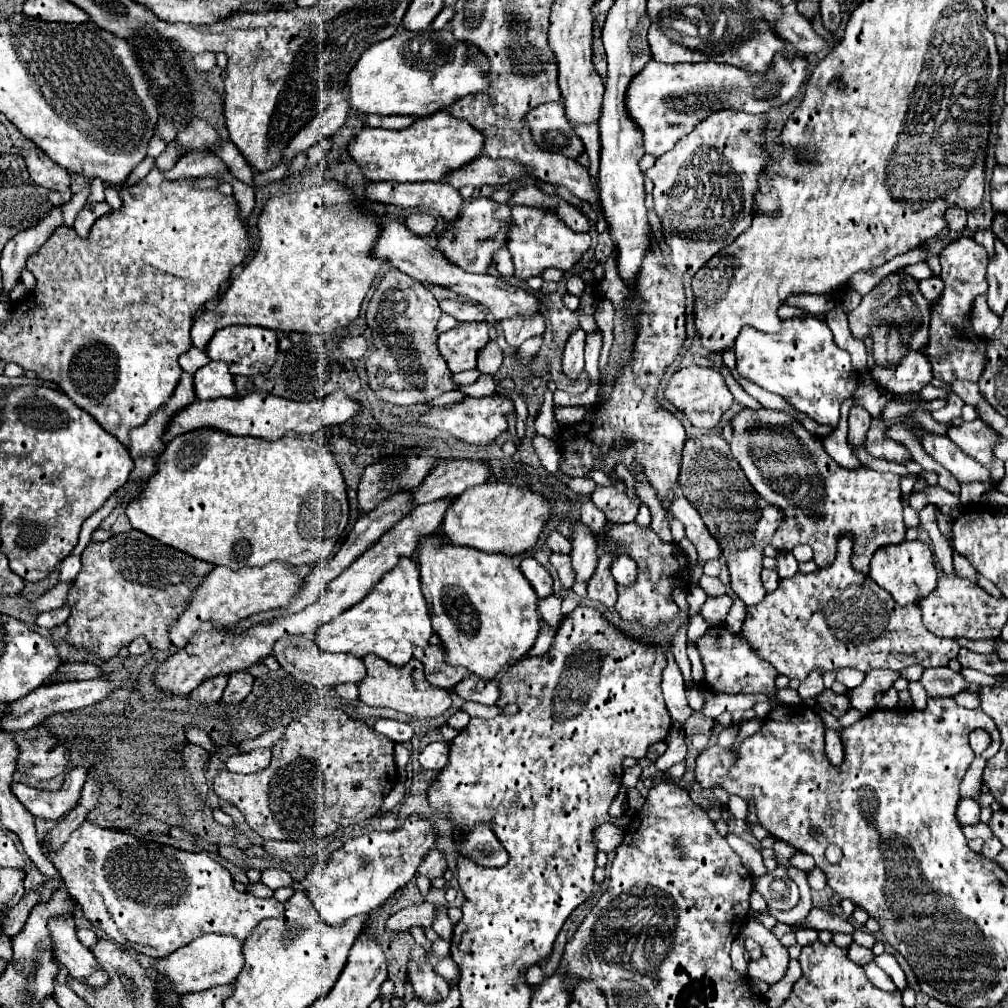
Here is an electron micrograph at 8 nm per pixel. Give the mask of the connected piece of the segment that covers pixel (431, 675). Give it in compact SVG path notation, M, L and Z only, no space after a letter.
M426 645L426 647L416 647L414 657L422 661L426 679L434 685L440 685L442 689L454 687L458 681L462 681L466 675L470 675L466 669L460 667L450 667L444 663L444 649L442 645Z

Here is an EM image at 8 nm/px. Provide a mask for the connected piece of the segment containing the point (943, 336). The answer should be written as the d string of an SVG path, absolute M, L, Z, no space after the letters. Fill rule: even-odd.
M960 237L940 253L940 265L944 291L940 299L932 305L930 337L926 347L922 347L922 353L930 359L936 379L942 379L946 383L954 379L978 381L986 367L986 345L984 339L980 339L970 325L970 309L976 295L986 293L988 289L986 285L988 255L986 249L978 245L974 239Z

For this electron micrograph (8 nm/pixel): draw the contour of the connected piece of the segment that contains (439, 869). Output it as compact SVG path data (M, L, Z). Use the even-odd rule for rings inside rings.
M430 851L426 853L426 857L422 859L422 865L418 867L418 873L428 877L428 879L436 879L442 877L446 871L446 861L438 851Z

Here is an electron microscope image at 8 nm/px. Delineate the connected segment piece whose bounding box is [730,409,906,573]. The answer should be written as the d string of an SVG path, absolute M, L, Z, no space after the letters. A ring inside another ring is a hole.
M770 409L752 413L754 415L746 423L752 429L744 429L740 433L740 427L736 427L730 447L754 491L768 503L780 503L780 509L786 513L782 525L770 541L774 549L792 551L800 543L810 545L814 549L816 565L828 567L836 559L838 533L854 533L854 569L868 573L870 559L876 549L904 541L906 525L902 521L900 475L874 473L864 469L848 471L824 451L816 435L802 431L800 425L786 425L796 423L790 415ZM776 425L782 427L778 429ZM808 469L812 469L812 479L806 479Z

